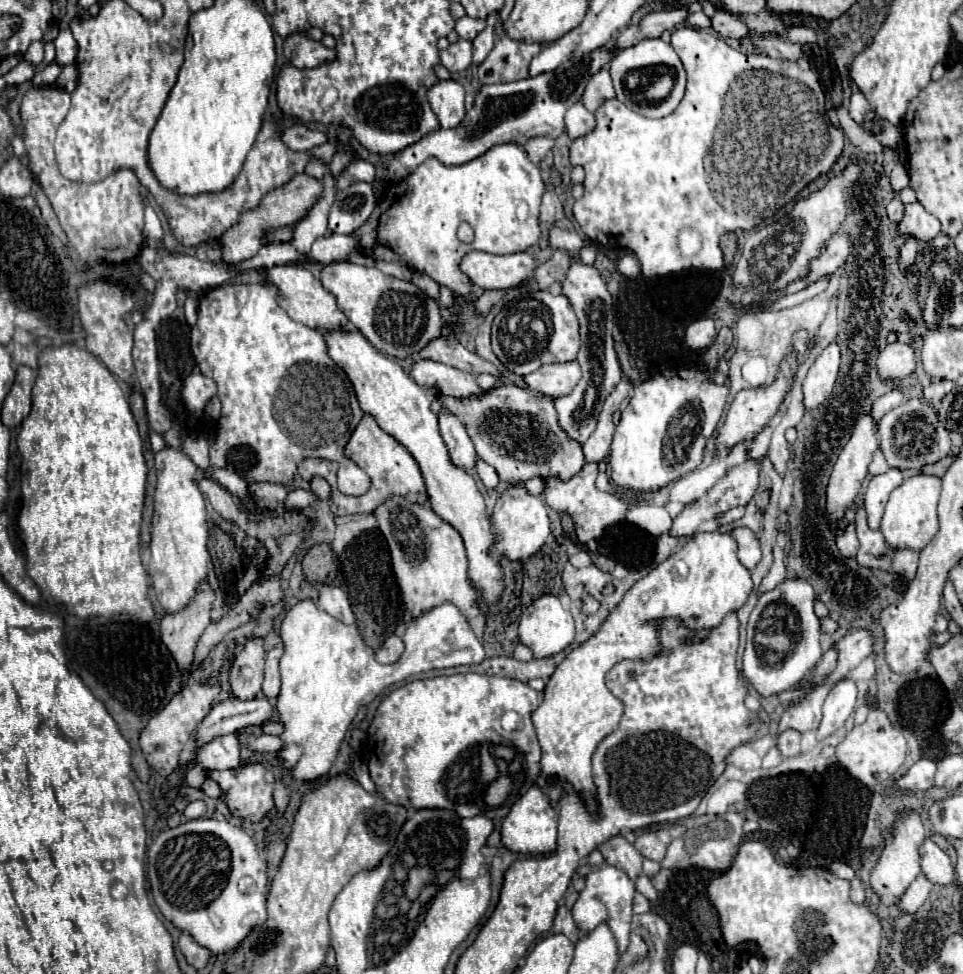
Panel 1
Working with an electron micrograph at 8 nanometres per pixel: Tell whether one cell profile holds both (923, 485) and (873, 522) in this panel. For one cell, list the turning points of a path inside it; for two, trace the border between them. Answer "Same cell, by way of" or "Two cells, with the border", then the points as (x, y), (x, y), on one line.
Two cells, with the border (879, 529), (880, 522), (886, 507), (886, 502), (889, 500), (890, 494), (898, 486), (900, 486), (900, 484), (902, 484), (905, 476)

